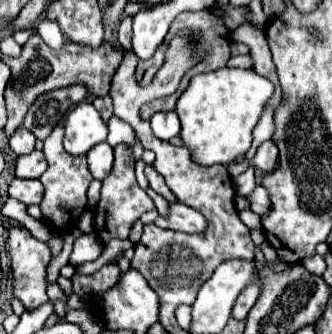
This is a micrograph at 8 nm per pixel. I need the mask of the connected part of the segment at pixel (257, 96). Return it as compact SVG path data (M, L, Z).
M223 67L195 75L175 107L181 121L183 145L193 153L193 161L199 165L229 165L239 155L245 155L253 141L253 127L271 95L273 83L253 69Z

